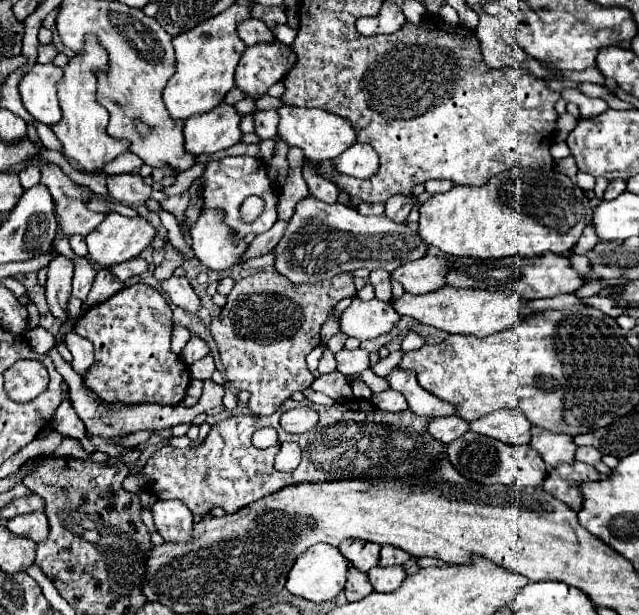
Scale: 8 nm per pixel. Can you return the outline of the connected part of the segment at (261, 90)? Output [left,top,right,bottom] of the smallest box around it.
[235,41,295,99]

